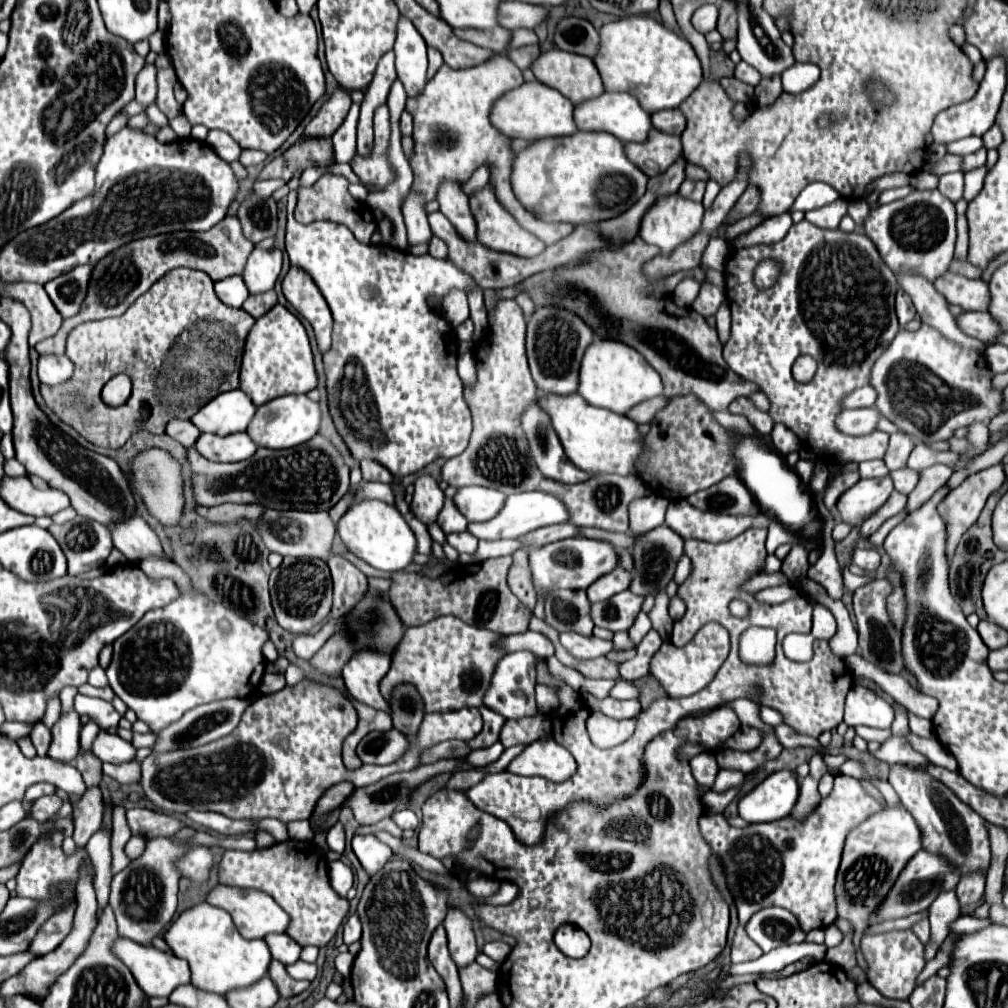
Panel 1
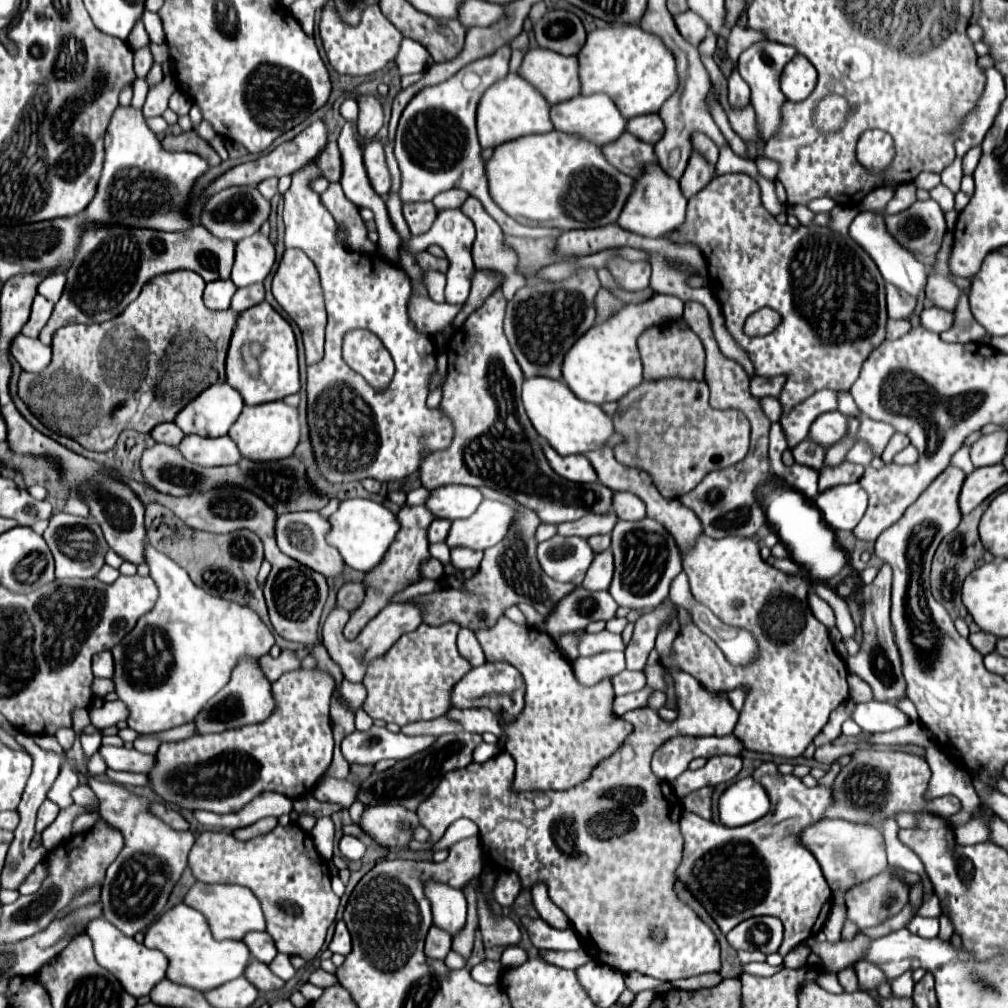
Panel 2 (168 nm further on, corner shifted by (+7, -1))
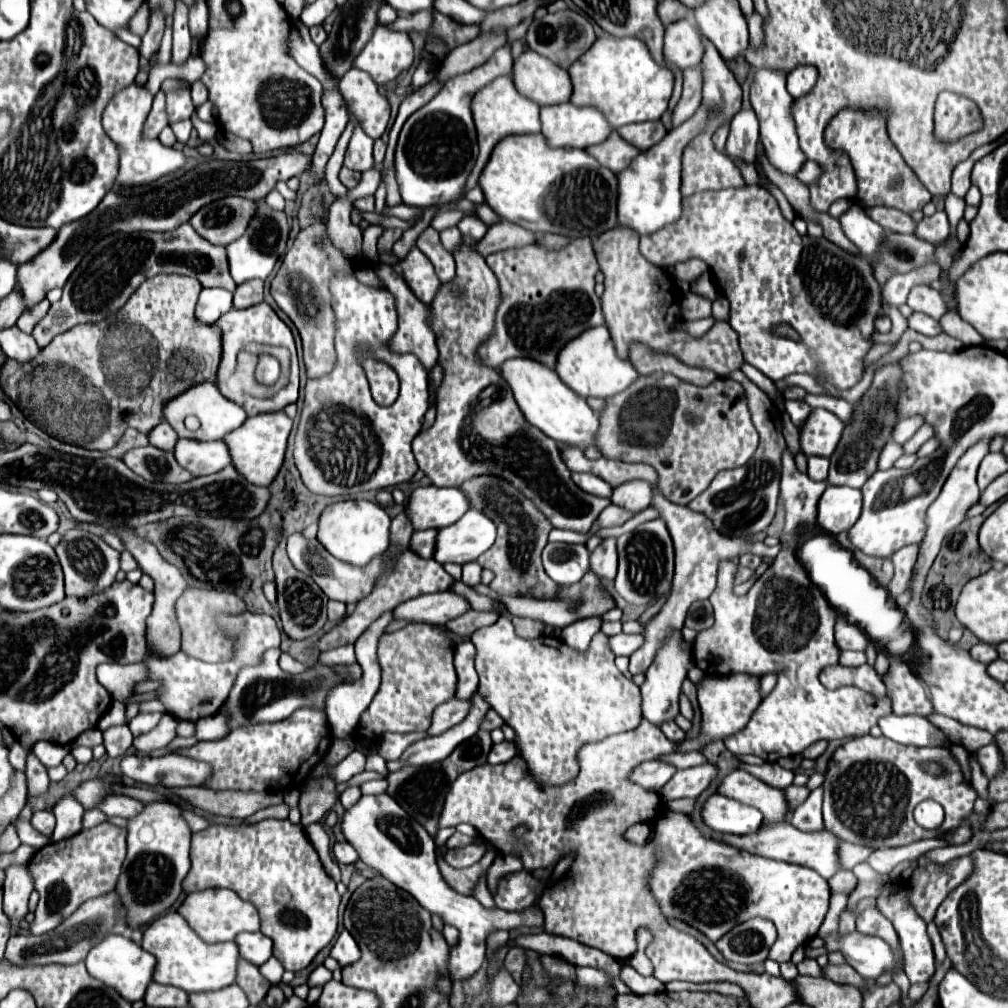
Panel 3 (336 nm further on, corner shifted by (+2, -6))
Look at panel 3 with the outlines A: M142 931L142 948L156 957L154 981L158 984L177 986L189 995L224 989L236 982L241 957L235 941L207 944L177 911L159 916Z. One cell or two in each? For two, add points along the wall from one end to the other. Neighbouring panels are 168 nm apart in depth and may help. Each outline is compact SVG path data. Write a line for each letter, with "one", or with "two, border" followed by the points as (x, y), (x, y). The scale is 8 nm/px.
A: one

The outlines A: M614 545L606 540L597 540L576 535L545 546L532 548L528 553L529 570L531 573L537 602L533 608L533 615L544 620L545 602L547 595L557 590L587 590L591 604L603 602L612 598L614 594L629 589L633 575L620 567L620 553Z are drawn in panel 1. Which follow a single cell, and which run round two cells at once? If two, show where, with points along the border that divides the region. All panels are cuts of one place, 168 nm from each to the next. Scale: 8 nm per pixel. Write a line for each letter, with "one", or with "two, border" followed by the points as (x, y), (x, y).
A: two, border (619, 567), (599, 577), (588, 589)

